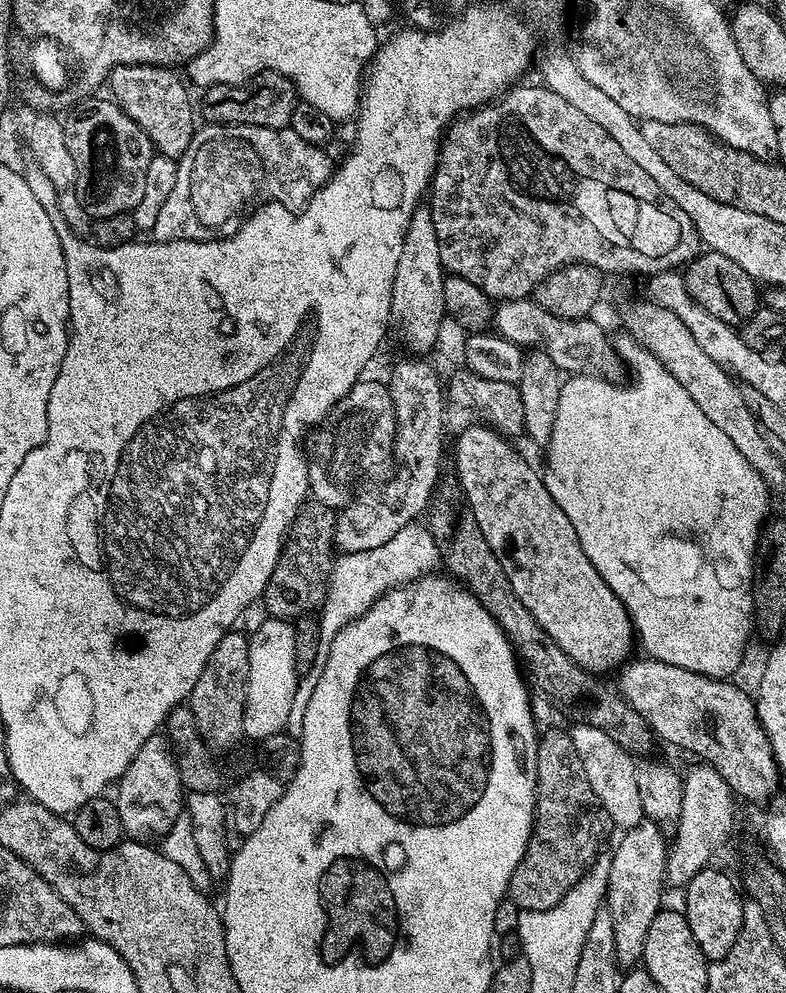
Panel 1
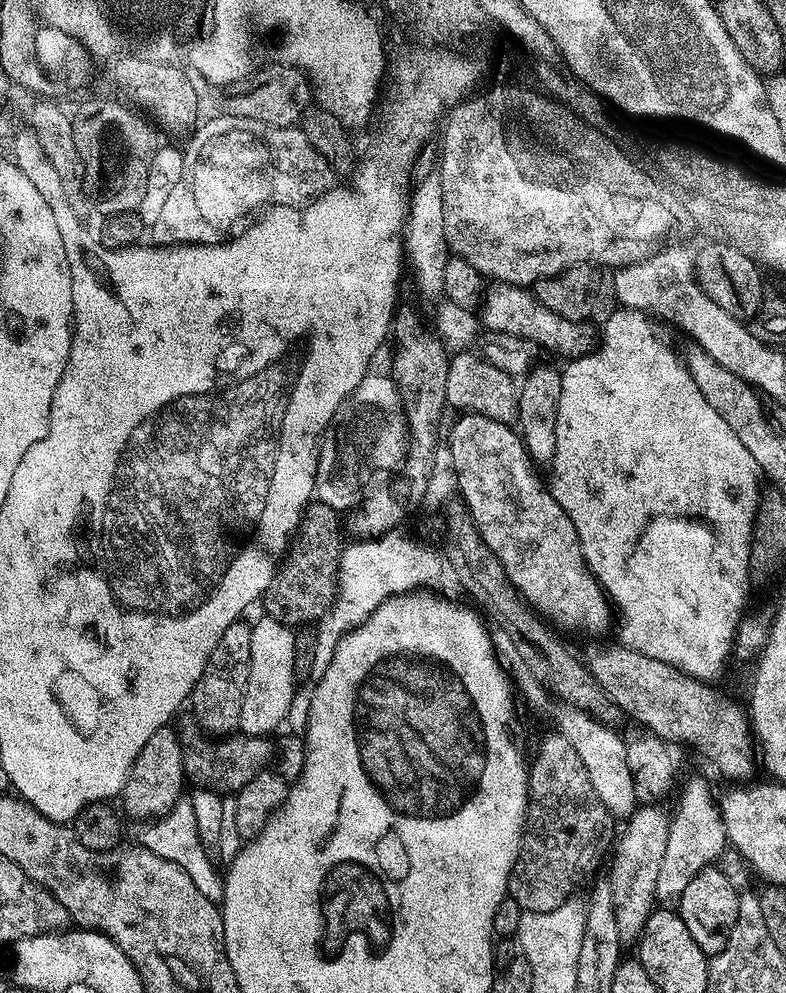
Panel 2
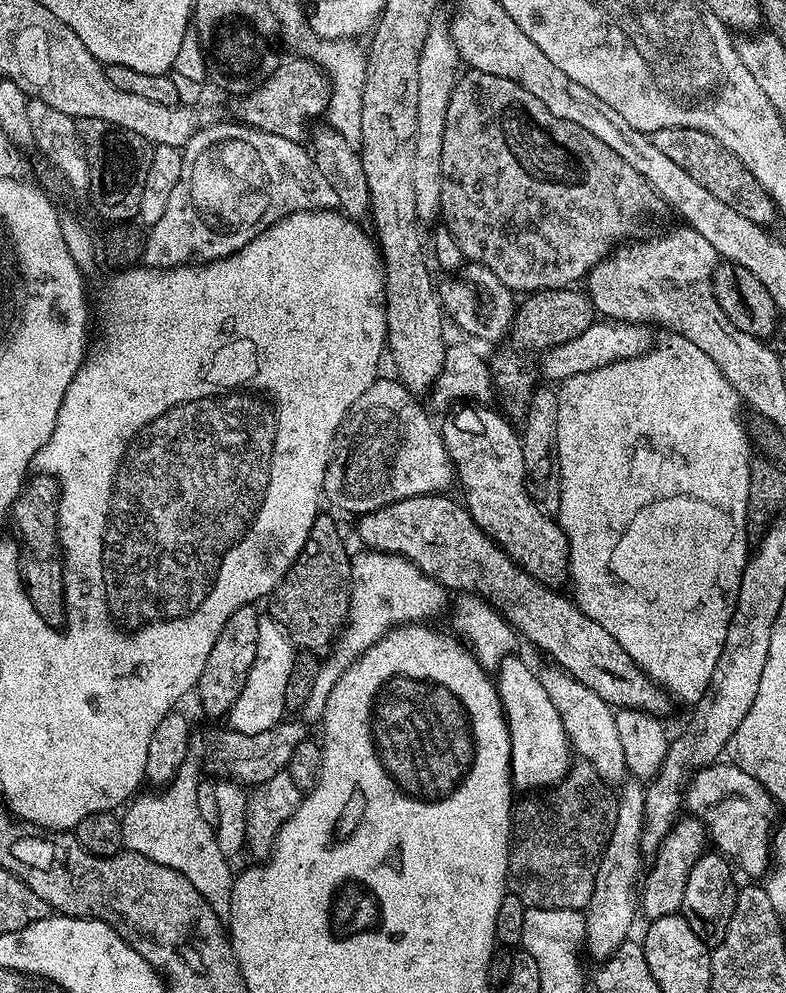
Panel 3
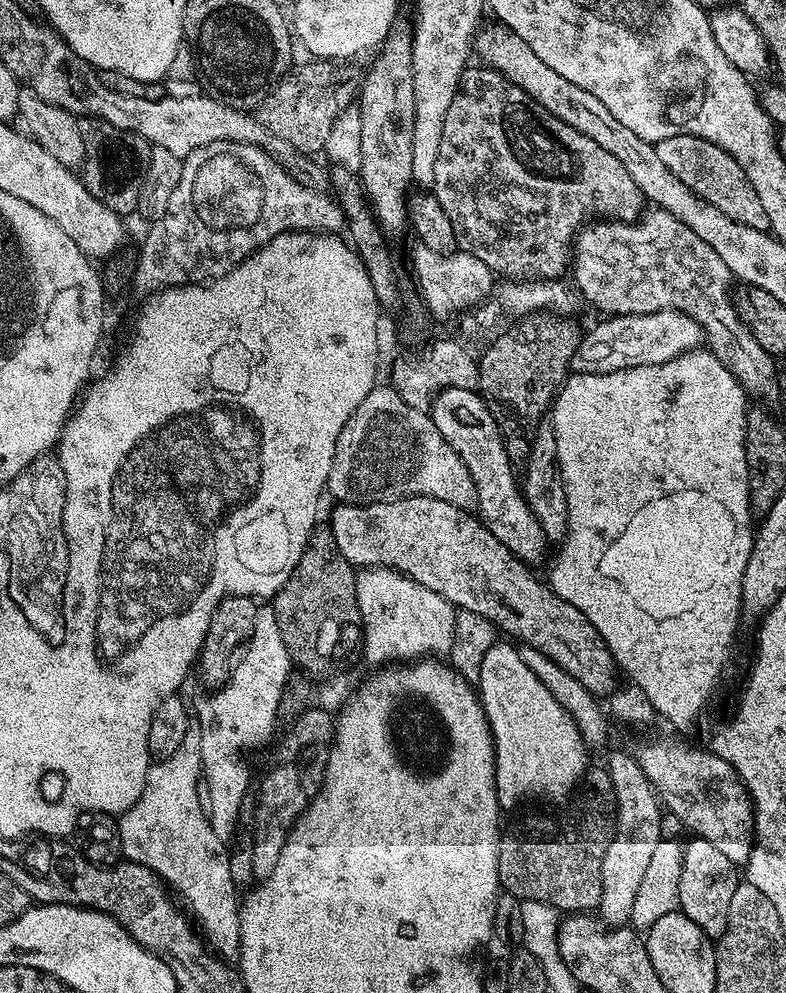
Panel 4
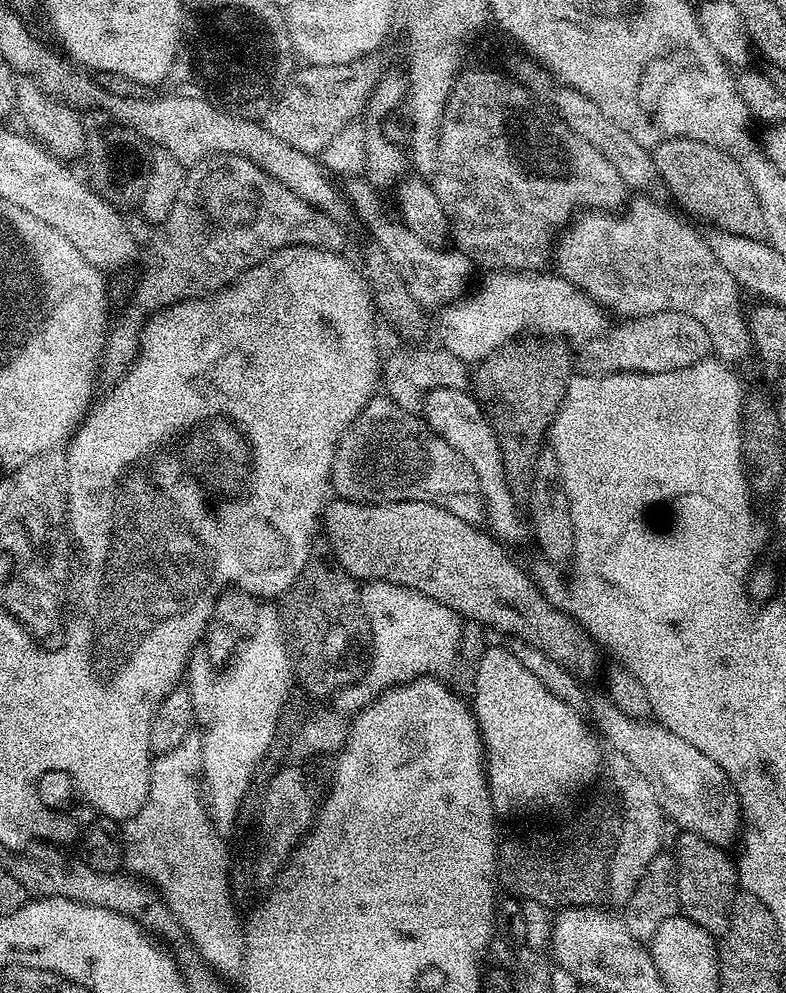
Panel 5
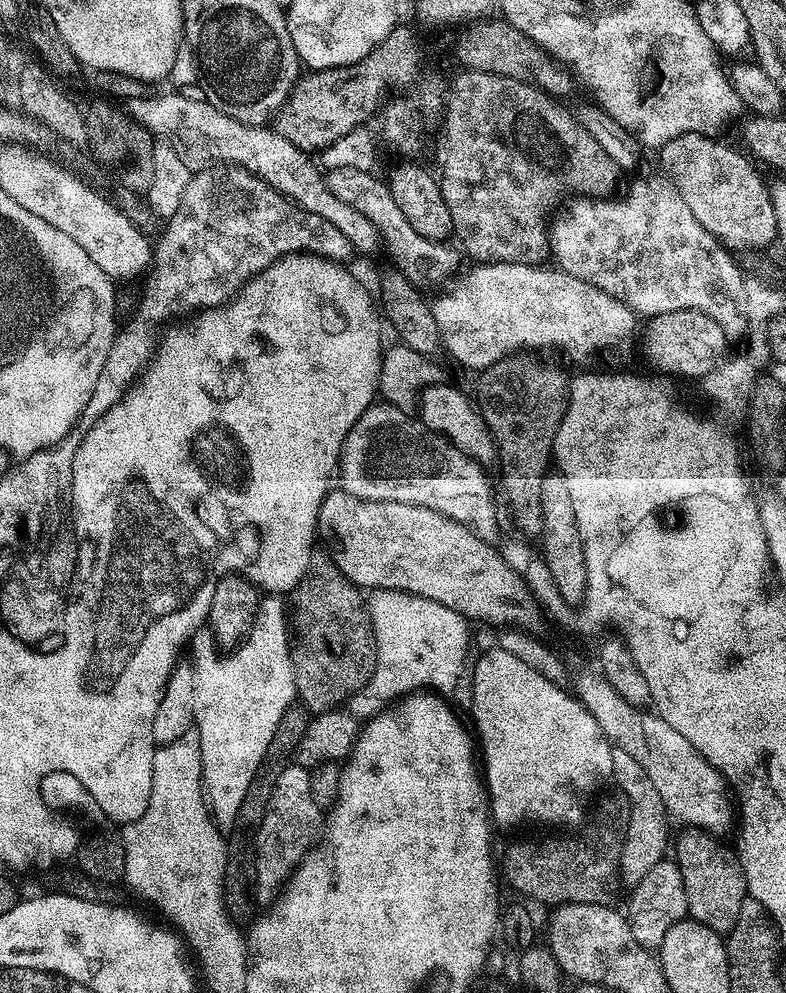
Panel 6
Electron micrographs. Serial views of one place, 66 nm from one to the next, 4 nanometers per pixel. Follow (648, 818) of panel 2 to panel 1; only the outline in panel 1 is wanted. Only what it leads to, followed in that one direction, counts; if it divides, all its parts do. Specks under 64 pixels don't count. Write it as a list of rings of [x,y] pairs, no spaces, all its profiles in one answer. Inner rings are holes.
[[[644,818],[634,828],[629,828],[611,849],[612,861],[608,875],[606,911],[614,922],[616,963],[632,966],[643,961],[646,930],[662,910],[660,887],[665,887],[664,870],[668,867],[669,845],[664,844],[665,833],[659,824]]]

